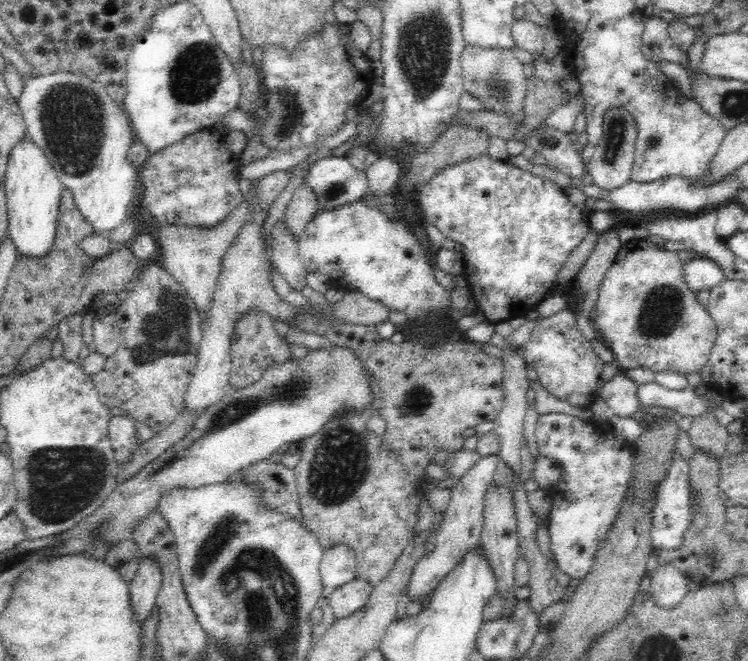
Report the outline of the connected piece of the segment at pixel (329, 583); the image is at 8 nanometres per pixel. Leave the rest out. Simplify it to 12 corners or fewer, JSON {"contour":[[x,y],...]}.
{"contour":[[352,547],[323,550],[319,573],[327,594],[357,577]]}

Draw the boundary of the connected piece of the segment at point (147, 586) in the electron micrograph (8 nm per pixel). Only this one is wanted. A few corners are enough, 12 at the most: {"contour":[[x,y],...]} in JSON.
{"contour":[[140,560],[128,583],[133,620],[155,608],[163,576],[157,562]]}

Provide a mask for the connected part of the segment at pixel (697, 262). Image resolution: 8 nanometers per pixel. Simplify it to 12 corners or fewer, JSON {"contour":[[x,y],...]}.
{"contour":[[696,256],[683,264],[686,286],[697,293],[725,279],[713,260]]}

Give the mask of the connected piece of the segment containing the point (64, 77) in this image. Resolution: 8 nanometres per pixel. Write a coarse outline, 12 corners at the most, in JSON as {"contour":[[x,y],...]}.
{"contour":[[64,70],[23,83],[27,136],[95,234],[130,216],[122,106]]}

